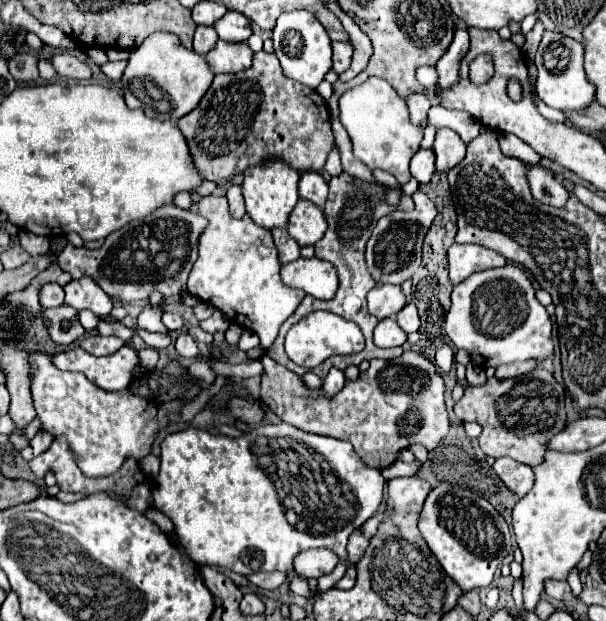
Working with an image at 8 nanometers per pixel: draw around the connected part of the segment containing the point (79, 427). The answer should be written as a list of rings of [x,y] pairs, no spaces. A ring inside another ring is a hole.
[[[36,351],[32,355],[32,399],[42,429],[56,437],[66,435],[76,453],[78,467],[88,477],[102,477],[118,471],[126,457],[146,457],[158,431],[168,425],[168,411],[178,411],[198,391],[200,387],[188,391],[172,387],[164,391],[156,383],[156,371],[150,371],[148,377],[136,379],[128,389],[110,393],[90,383],[82,373],[56,369],[44,353]]]

